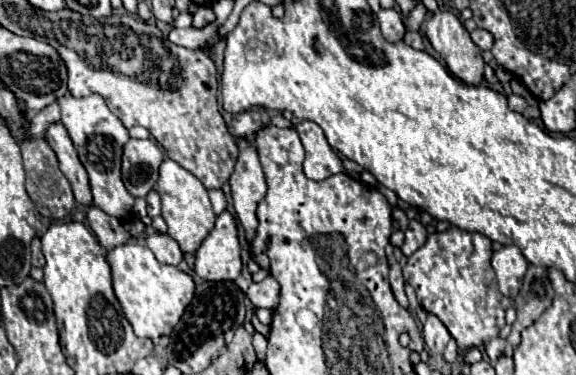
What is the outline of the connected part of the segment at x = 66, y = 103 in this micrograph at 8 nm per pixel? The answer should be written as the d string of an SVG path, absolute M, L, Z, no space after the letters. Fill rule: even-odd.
M65 94L57 100L61 106L61 122L67 128L75 150L79 154L81 164L89 174L89 186L93 204L115 218L129 218L135 198L127 192L121 180L121 152L125 142L129 140L129 132L123 122L107 108L105 100L99 94L91 94L87 98L73 98Z

